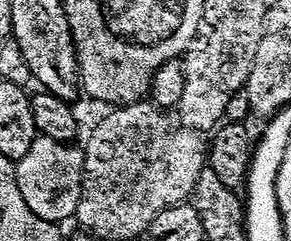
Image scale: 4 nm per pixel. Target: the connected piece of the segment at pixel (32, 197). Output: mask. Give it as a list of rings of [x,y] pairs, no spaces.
[[[38,136],[31,148],[16,162],[16,184],[23,201],[41,220],[63,223],[77,211],[79,193],[82,192],[82,165],[84,150],[76,144],[55,141],[53,138]]]

